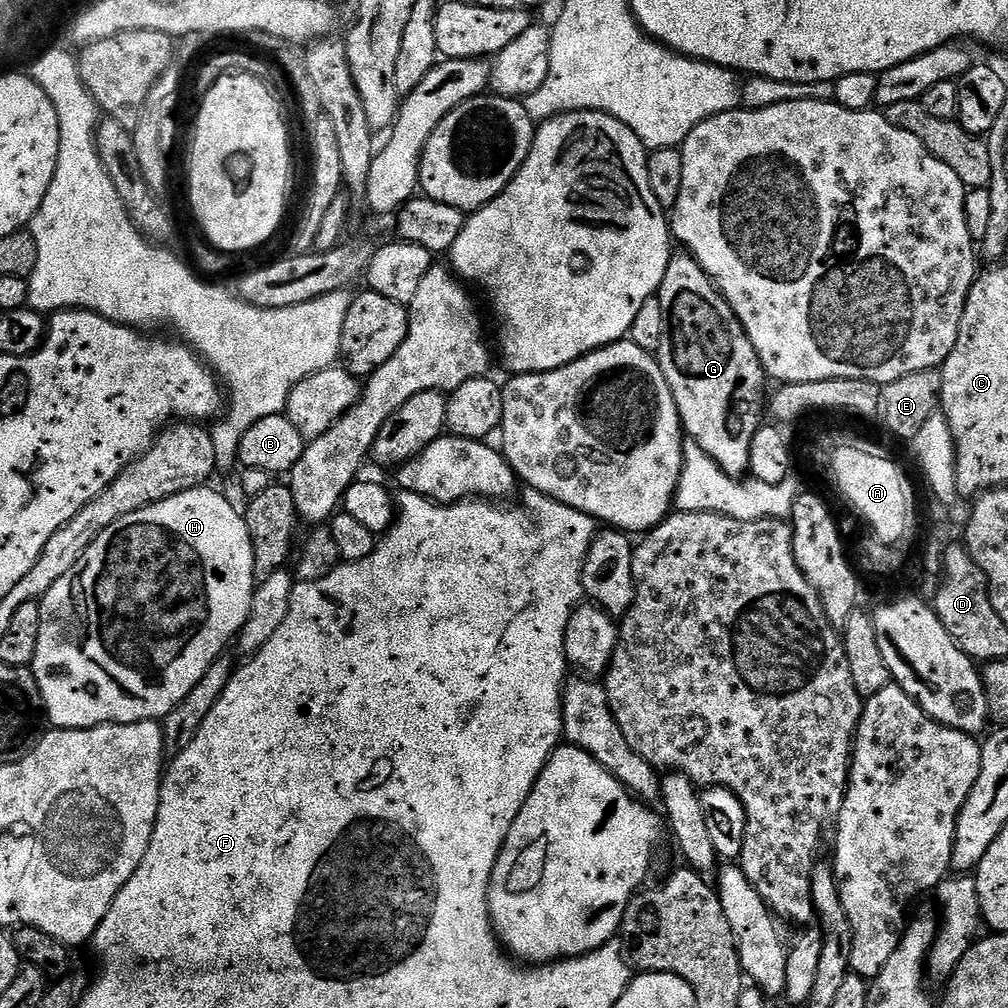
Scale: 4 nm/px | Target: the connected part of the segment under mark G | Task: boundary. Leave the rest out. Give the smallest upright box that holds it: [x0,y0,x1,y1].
[658,255,766,477]

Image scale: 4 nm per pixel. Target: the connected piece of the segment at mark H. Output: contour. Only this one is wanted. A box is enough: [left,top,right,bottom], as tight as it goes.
[30,486,258,729]

